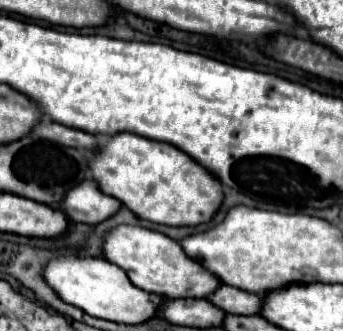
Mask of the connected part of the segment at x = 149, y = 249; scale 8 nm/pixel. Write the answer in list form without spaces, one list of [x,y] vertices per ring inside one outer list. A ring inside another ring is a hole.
[[[120,224],[108,230],[102,236],[102,250],[104,258],[116,266],[120,266],[130,282],[146,292],[166,296],[166,298],[206,298],[214,288],[220,286],[220,280],[202,268],[196,260],[188,258],[176,240],[142,228],[142,226],[128,226]]]

